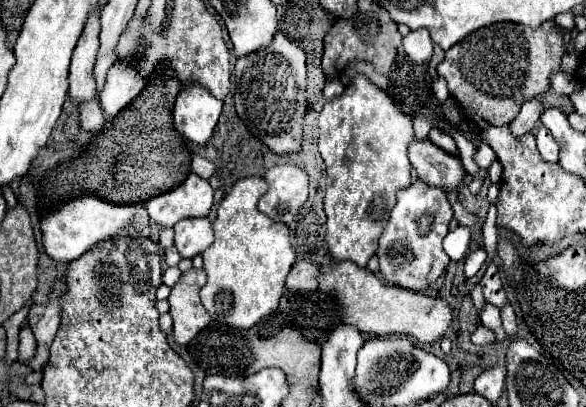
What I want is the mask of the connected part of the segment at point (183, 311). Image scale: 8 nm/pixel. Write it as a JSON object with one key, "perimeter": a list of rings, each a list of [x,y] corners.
{"perimeter":[[[192,268],[180,276],[180,280],[170,292],[168,300],[170,300],[170,314],[174,318],[176,344],[188,344],[212,320],[198,298],[198,292],[204,284],[206,284],[206,272]]]}

